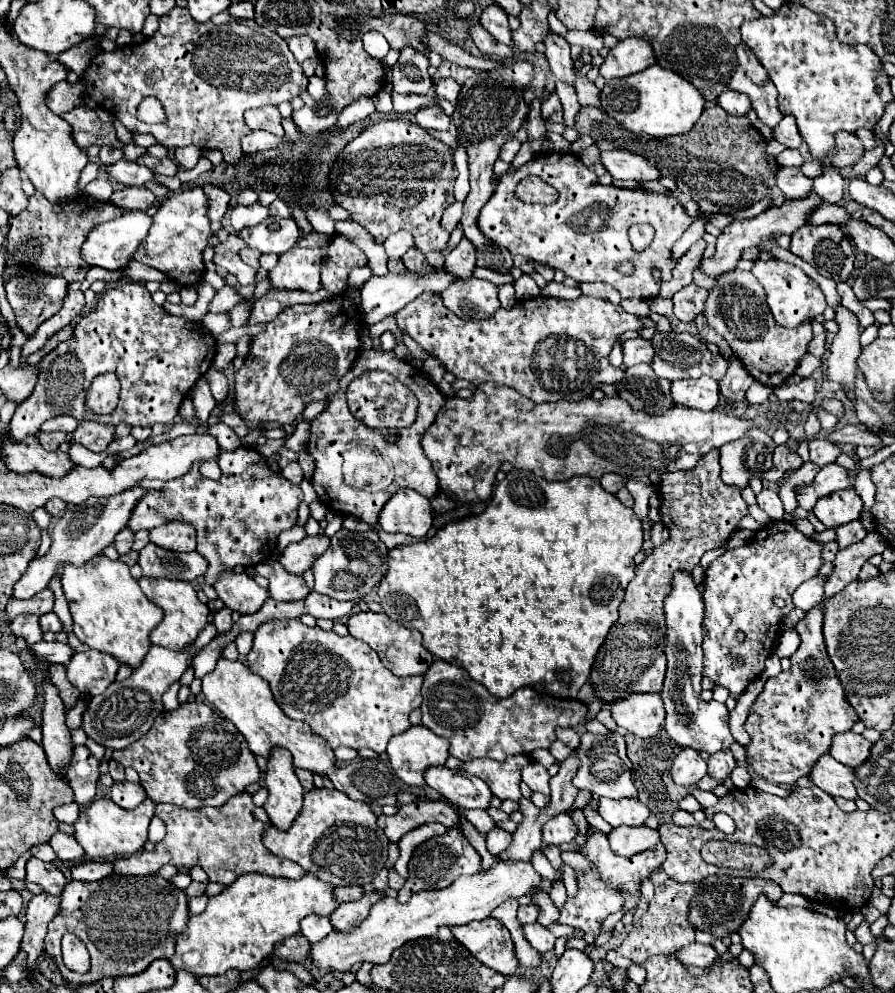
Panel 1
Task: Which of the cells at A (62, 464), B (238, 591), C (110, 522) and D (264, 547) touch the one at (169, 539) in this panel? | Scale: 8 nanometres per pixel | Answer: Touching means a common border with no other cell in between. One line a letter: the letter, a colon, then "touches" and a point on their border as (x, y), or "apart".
A: apart
B: apart
C: apart
D: touches (183, 522)

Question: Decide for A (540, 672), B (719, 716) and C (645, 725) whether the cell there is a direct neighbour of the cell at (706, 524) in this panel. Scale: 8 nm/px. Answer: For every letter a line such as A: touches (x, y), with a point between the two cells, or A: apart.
A: touches (613, 623)
B: touches (663, 605)
C: touches (630, 695)

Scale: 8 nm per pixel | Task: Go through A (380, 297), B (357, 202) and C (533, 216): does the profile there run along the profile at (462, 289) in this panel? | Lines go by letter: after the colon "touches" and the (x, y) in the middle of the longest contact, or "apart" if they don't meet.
A: touches (447, 287)
B: apart
C: apart

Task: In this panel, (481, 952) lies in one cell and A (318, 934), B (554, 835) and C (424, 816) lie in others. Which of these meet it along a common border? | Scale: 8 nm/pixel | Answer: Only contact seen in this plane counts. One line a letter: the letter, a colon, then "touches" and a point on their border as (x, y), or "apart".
A: apart
B: apart
C: apart

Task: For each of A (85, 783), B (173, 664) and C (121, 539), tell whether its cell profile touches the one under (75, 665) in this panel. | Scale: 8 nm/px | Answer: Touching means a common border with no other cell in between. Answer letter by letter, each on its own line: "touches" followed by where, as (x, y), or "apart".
A: apart
B: touches (104, 690)
C: apart

